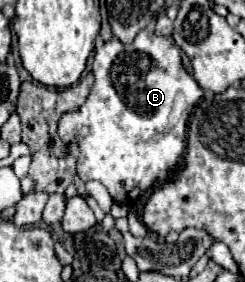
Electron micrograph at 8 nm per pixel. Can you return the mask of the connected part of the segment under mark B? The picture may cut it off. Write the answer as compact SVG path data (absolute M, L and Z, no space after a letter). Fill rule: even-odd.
M144 28L134 42L122 44L120 40L112 38L96 48L96 56L92 62L94 86L86 102L72 112L66 112L58 122L58 136L78 144L80 156L76 164L76 174L86 180L102 182L112 200L118 204L130 204L140 194L150 190L156 184L174 176L176 168L180 168L186 152L186 126L194 104L202 98L202 88L198 82L184 70L180 48L164 36L156 36L154 30ZM148 56L148 72L140 72L136 64L138 58Z

